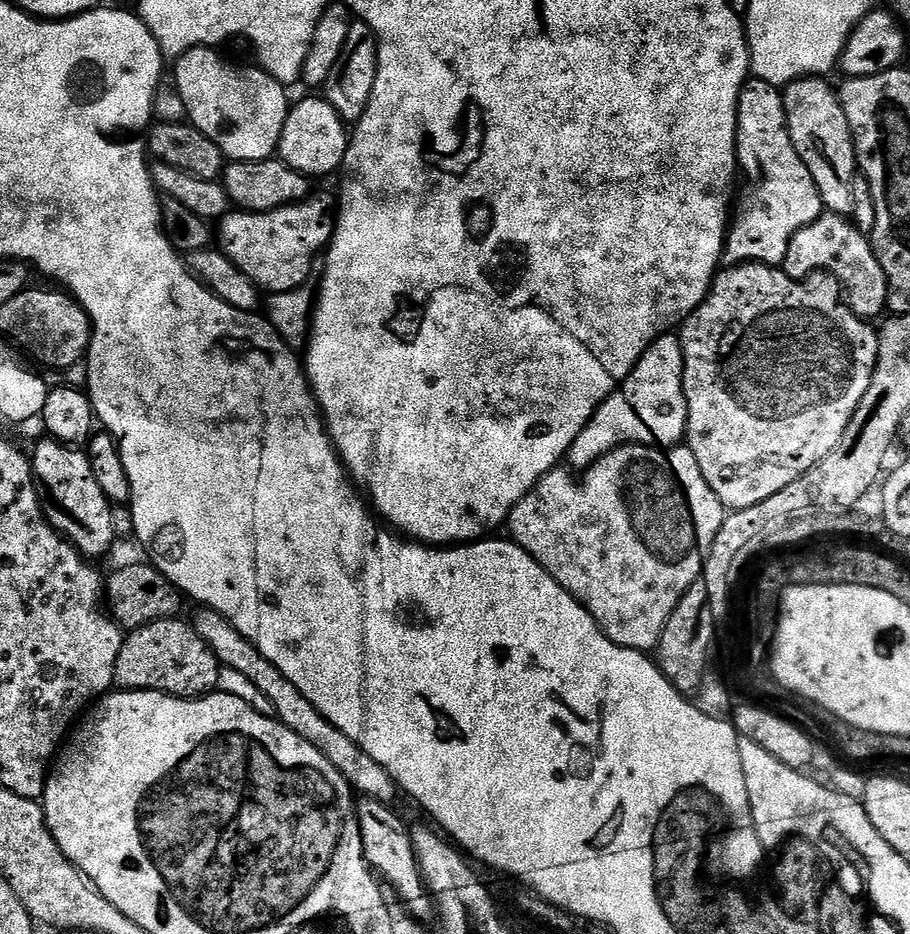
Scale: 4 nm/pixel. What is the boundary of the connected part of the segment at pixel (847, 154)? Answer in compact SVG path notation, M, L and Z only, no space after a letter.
M803 76L785 84L782 89L786 126L798 158L806 162L810 178L820 191L825 209L837 216L851 217L854 210L854 178L858 174L856 147L852 141L850 122L846 122L846 110L842 110L840 93L828 85L827 79Z

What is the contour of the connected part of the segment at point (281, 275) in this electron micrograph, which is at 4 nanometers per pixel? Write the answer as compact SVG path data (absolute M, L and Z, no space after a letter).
M309 195L308 199L301 200L298 204L287 204L285 208L275 208L269 212L246 212L243 210L229 211L228 215L219 221L218 247L225 252L246 274L256 287L265 293L285 292L294 290L298 286L309 283L312 267L316 264L316 255L323 253L328 245L332 243L332 234L336 231L337 209L334 207L334 200L328 196Z

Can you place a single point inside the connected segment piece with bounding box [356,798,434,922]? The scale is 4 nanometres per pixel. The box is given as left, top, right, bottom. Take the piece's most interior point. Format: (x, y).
(387, 843)

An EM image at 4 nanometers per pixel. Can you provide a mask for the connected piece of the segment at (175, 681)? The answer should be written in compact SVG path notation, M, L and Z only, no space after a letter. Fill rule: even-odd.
M183 619L159 620L150 622L141 628L131 629L125 635L124 645L118 654L116 663L115 687L129 692L165 692L168 696L183 696L185 698L195 698L207 696L209 692L217 691L216 683L221 665L217 662L216 656L202 642L202 638L197 634L195 627L191 623L183 624Z

